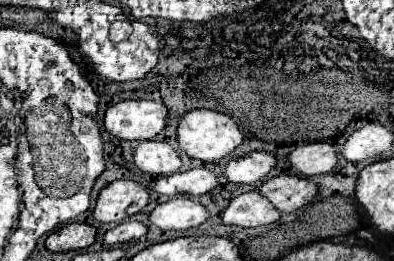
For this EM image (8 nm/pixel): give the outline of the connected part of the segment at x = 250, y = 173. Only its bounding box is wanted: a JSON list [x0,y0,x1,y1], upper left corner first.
[224,152,276,184]

